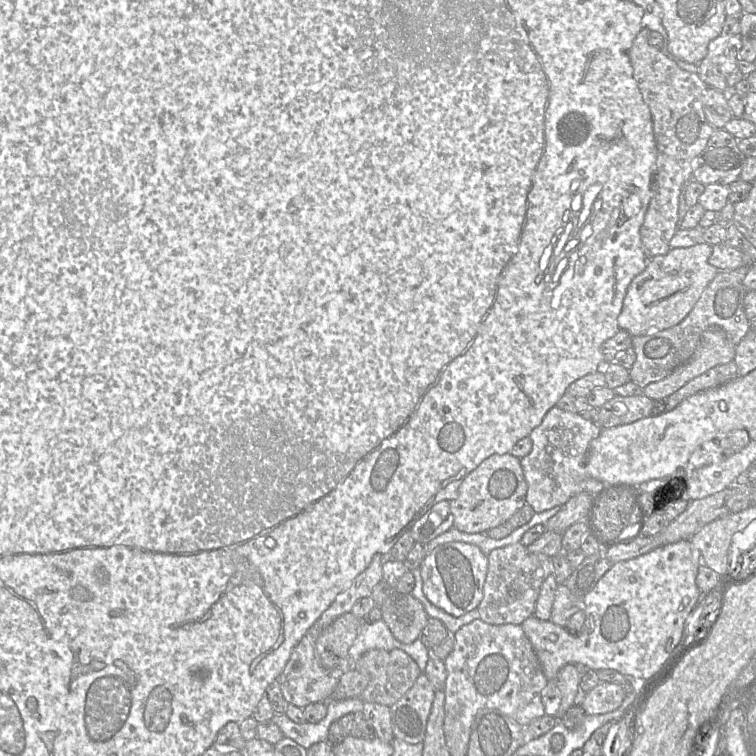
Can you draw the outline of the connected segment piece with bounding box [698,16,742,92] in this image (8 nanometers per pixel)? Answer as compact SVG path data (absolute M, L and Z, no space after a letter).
M727 16L721 34L708 45L708 52L698 64L698 75L708 86L729 92L728 76L736 69L742 47L740 19Z

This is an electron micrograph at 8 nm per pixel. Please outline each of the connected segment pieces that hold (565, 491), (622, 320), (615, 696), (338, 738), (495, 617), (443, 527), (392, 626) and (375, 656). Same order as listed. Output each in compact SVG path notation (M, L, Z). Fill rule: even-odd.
M557 406L552 407L541 424L532 430L529 435L532 449L520 462L528 486L526 503L535 513L561 507L580 492L593 495L593 499L605 488L607 484L589 477L586 472L590 442L600 433L600 426L584 419L577 412L567 412Z
M701 242L687 248L670 249L666 254L649 259L645 270L637 275L628 287L618 316L618 325L631 336L644 336L679 324L693 309L701 294L713 280L719 269L709 264L712 253L710 244Z
M600 682L591 691L580 695L577 704L581 705L587 715L605 714L616 710L626 696L619 684Z
M362 711L350 712L333 721L328 730L327 741L336 745L347 737L374 738L376 732Z
M521 542L494 549L488 555L483 598L477 607L480 619L491 625L521 625L527 618L534 616L541 586L551 573L552 557L531 553Z
M449 501L433 505L411 528L415 542L428 543L453 527Z
M394 593L381 606L382 619L393 636L402 643L411 644L420 638L429 616L412 594Z
M374 649L365 652L353 665L353 669L370 675L370 682L359 698L363 702L378 703L391 707L414 685L422 671L417 663L400 649Z

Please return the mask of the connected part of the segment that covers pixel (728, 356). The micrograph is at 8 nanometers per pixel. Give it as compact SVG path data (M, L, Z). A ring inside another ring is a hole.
M710 328L701 337L700 344L688 362L675 369L666 378L653 382L643 389L643 394L654 401L665 401L691 379L721 364L732 362L736 345L720 328Z

